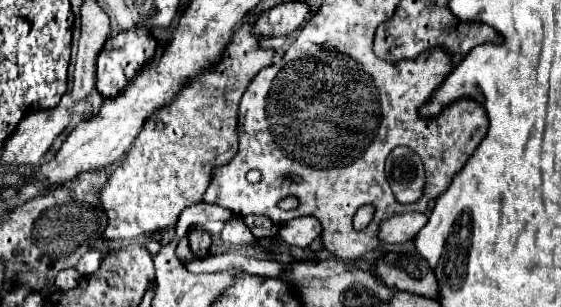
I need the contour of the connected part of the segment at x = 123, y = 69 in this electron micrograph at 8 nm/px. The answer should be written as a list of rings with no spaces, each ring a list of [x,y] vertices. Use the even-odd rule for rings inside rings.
[[[136,27],[132,31],[122,31],[122,33],[110,37],[98,55],[98,73],[96,73],[98,75],[98,81],[96,81],[98,93],[104,95],[106,99],[120,95],[128,87],[128,83],[138,75],[138,71],[154,57],[154,51],[156,51],[156,41],[150,35],[150,31],[144,31],[144,27]]]

